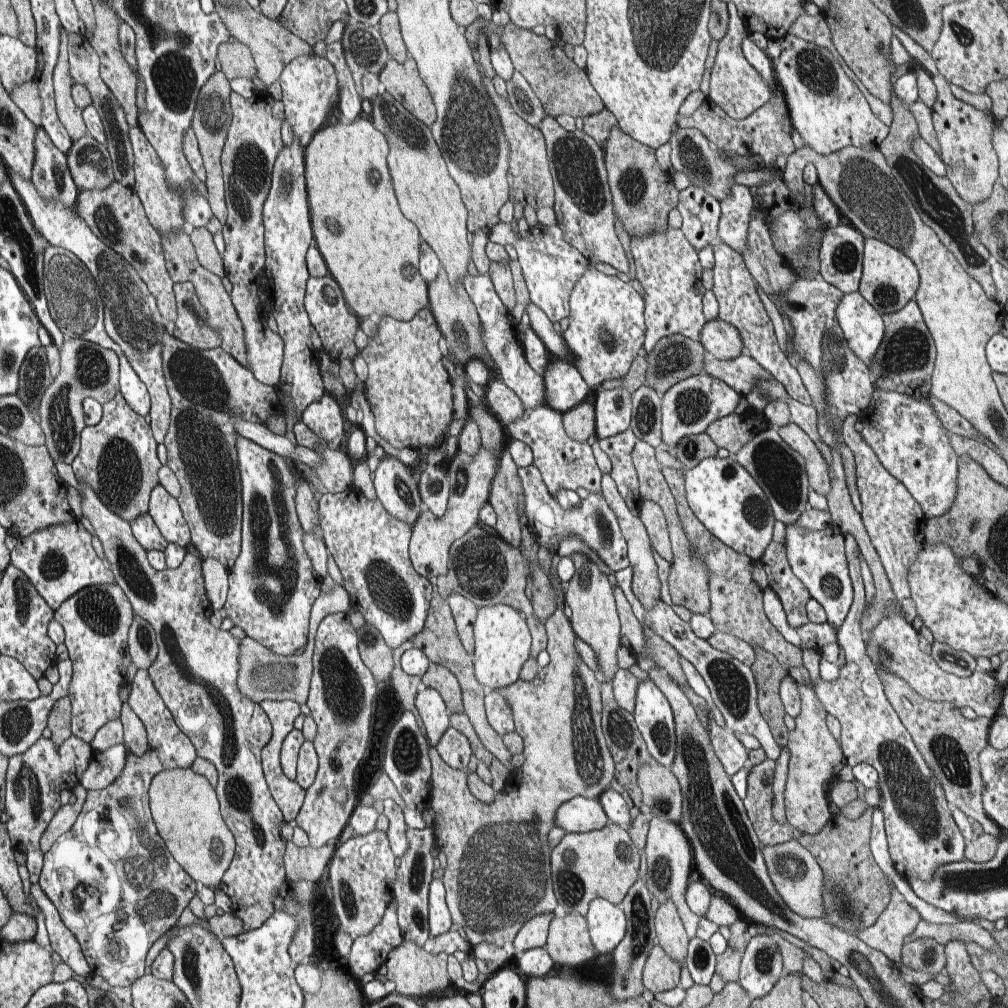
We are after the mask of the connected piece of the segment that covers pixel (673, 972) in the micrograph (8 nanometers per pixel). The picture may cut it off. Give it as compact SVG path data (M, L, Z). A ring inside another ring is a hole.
M654 946L642 970L643 986L654 995L670 991L679 985L680 973L680 964L672 960L660 946Z

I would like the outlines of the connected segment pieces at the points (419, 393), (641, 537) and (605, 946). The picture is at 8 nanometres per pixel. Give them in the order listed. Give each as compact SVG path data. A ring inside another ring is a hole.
M427 306L410 321L398 321L390 316L382 317L376 334L369 338L368 346L359 352L368 364L364 394L374 415L375 431L396 450L412 448L418 451L422 446L427 446L431 450L437 448L434 442L452 420L454 414L452 384L442 364L442 352L438 348L438 340L440 340L438 324Z
M609 473L602 474L601 488L606 504L608 504L608 506L610 506L610 510L614 512L614 516L616 516L616 520L618 520L622 536L627 544L629 567L631 567L633 571L632 591L636 598L644 604L644 608L652 608L658 600L662 600L660 598L660 582L657 572L657 563L654 559L654 552L650 538L648 538L648 532L646 531L644 524L640 521L639 516L634 516L634 514L632 514L632 510L626 506L624 498L616 488L616 482L614 482Z
M592 900L585 920L591 942L599 955L612 953L625 936L626 916L620 906L608 900Z

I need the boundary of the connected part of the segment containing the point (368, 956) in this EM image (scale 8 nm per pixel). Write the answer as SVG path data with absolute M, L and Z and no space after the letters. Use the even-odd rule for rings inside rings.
M394 898L382 916L382 922L370 934L353 940L347 957L352 976L361 979L365 974L375 975L383 964L387 964L391 952L403 944L397 910L398 902Z

